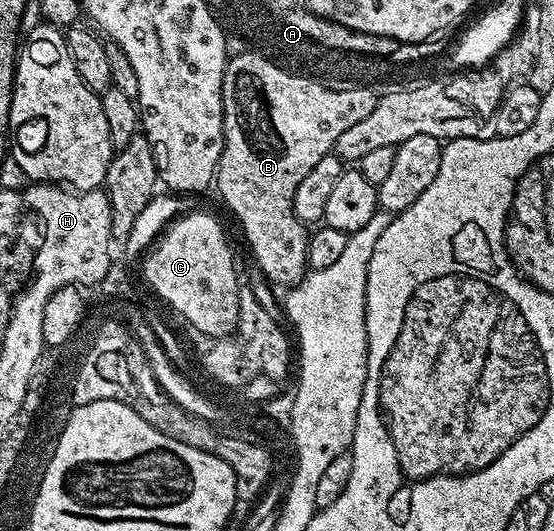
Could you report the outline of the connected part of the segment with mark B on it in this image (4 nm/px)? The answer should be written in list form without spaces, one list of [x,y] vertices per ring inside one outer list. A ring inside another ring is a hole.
[[[240,52],[230,56],[229,62],[229,74],[225,81],[226,117],[223,119],[225,142],[217,164],[215,189],[221,192],[226,207],[237,216],[262,275],[277,285],[292,287],[306,275],[310,234],[307,226],[293,213],[295,187],[303,183],[307,171],[311,171],[319,159],[334,152],[339,135],[343,135],[347,127],[371,115],[373,99],[366,92],[326,92],[307,81],[285,76],[285,73],[278,72],[260,58],[245,57]]]

